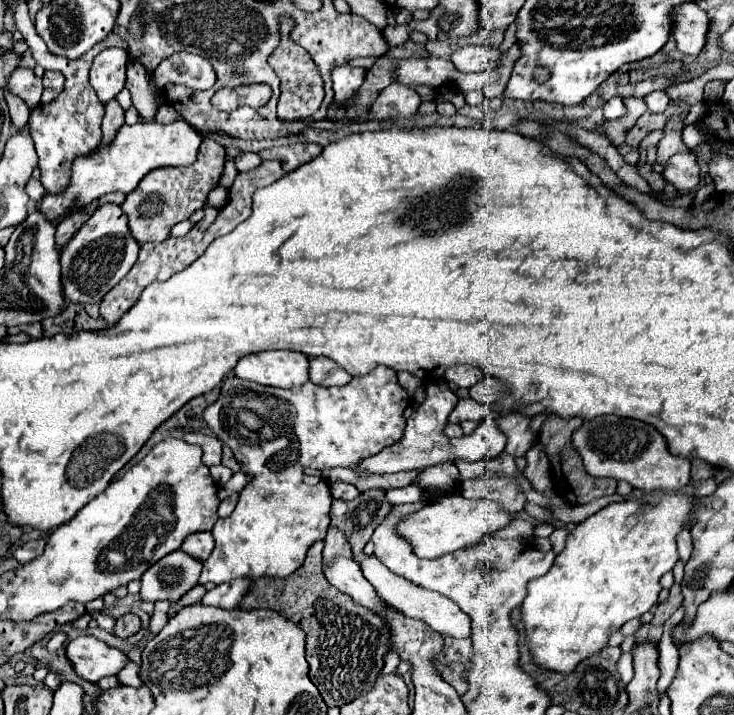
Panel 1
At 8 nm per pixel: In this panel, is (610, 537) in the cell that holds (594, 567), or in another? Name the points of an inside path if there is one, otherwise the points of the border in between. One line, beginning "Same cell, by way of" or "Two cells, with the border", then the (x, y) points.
Same cell, by way of (609, 556)

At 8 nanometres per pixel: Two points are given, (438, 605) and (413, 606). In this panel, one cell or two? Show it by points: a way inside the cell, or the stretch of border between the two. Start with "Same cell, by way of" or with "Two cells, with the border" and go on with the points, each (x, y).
Same cell, by way of (431, 607)

